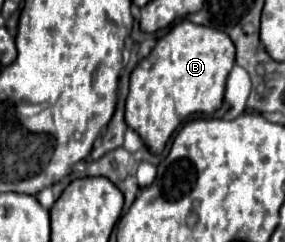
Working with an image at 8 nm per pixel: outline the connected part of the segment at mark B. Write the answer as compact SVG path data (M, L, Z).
M179 21L131 73L125 105L127 125L141 135L153 153L161 153L173 131L193 113L213 113L223 105L225 81L235 65L235 45L225 31Z

